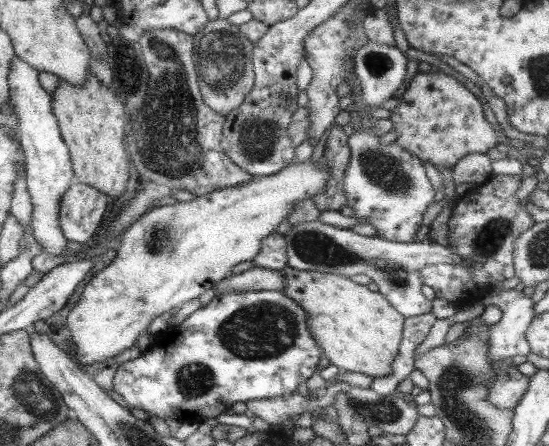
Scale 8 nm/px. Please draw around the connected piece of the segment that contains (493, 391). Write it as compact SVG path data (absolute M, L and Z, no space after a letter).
M490 356L488 363L492 367L492 384L488 384L488 402L496 406L496 409L513 410L527 392L530 378L518 374L514 368L502 372L502 368L496 364L496 360L492 362Z

